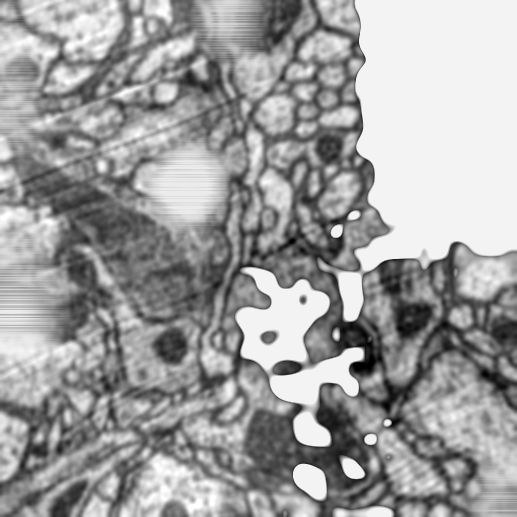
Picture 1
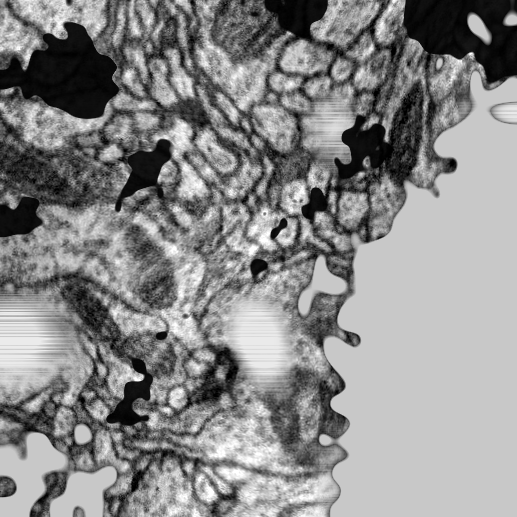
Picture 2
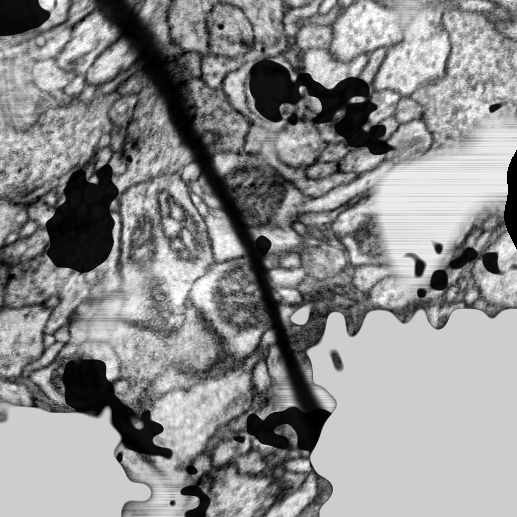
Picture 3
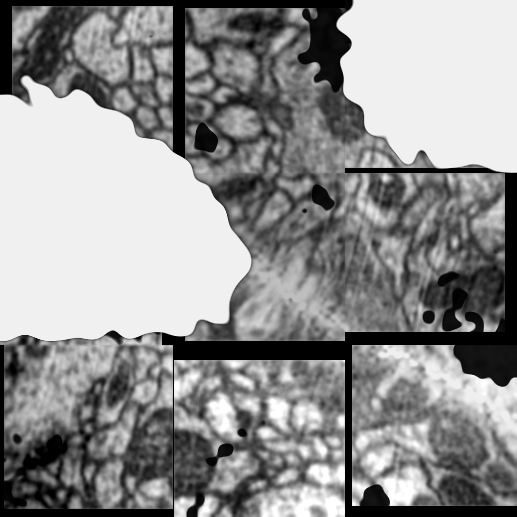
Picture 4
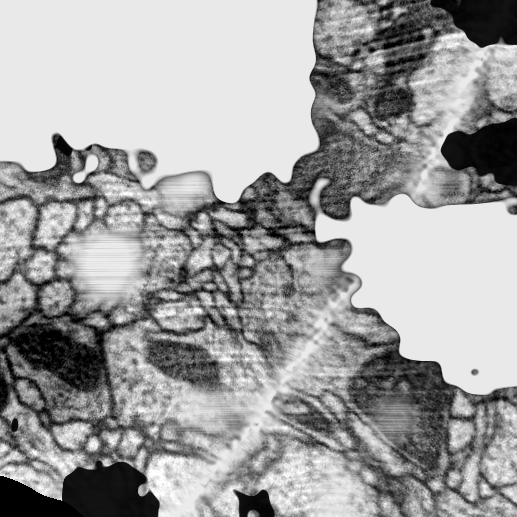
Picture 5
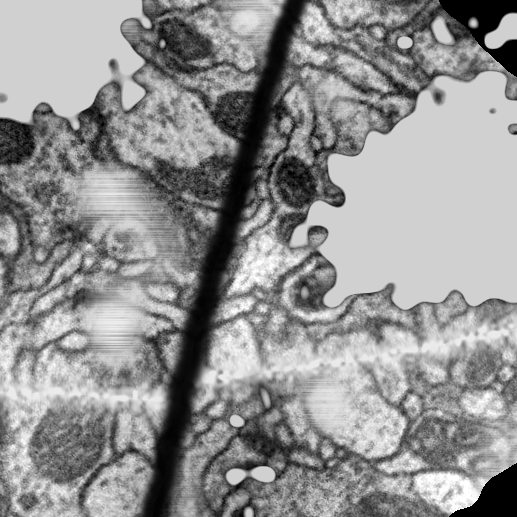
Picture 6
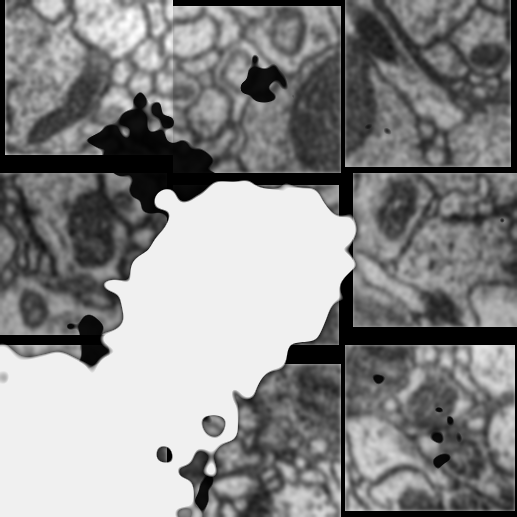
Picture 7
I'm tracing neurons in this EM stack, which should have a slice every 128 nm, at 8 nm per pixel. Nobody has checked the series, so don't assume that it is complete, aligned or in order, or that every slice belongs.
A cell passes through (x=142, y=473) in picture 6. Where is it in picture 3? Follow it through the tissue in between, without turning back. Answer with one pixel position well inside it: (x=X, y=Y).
(x=362, y=29)

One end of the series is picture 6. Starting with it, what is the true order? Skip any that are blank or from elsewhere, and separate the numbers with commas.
6, 2, 1, 5, 4, 7, 3

